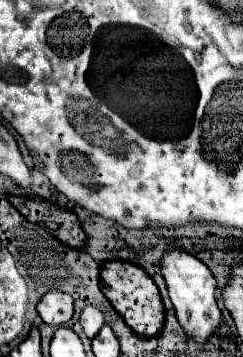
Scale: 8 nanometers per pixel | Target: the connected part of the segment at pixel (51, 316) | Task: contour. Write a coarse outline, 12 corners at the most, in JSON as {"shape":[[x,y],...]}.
{"shape":[[50,291],[38,303],[44,323],[60,327],[72,319],[68,293]]}

